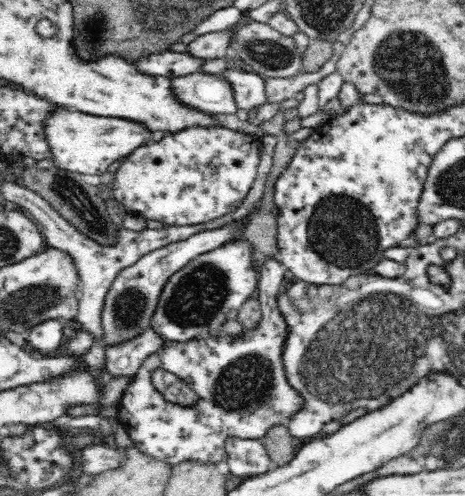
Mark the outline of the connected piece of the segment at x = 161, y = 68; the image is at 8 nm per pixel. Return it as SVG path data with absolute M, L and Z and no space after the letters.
M166 50L161 53L140 55L136 60L132 61L132 65L136 67L140 74L174 79L198 72L197 68L204 62L205 60L196 60L185 52L173 53Z

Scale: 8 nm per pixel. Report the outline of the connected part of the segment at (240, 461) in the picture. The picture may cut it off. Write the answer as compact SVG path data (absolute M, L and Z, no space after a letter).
M227 437L225 442L226 460L229 475L234 476L234 480L248 480L256 476L264 476L266 472L272 470L271 460L264 444L260 439L250 440L238 437Z

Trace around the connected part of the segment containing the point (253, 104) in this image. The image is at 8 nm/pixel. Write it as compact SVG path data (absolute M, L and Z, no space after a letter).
M226 68L221 74L232 88L238 109L250 111L266 102L265 80L254 72L236 71Z

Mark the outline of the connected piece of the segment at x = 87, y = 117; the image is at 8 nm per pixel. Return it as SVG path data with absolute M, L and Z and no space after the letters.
M60 108L49 119L46 137L54 154L55 167L78 174L89 174L99 176L106 172L106 168L116 162L122 161L125 157L133 154L138 148L153 143L152 133L144 124L132 122L124 118L96 117L90 114L80 113L67 108Z

